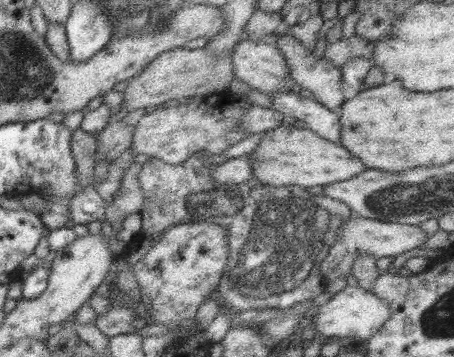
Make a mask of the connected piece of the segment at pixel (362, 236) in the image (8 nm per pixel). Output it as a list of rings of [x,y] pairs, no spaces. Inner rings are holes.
[[[353,213],[349,215],[349,219],[345,219],[339,225],[335,243],[329,247],[327,255],[319,263],[319,274],[323,277],[325,284],[336,277],[346,279],[351,271],[350,267],[353,264],[353,260],[359,254],[373,255],[375,259],[389,256],[395,257],[399,253],[409,251],[414,247],[421,247],[427,239],[427,234],[417,225],[377,221],[375,218],[359,217]]]

